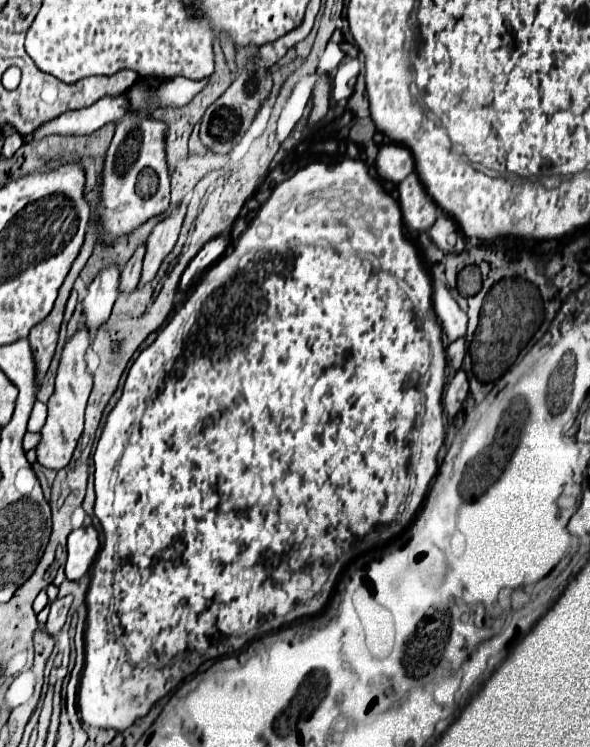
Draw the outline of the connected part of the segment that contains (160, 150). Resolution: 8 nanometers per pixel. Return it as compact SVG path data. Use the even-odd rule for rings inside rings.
M121 93L117 97L109 95L97 101L89 109L67 112L45 123L35 131L32 141L51 134L76 136L91 134L94 128L100 128L103 123L115 123L115 139L119 139L119 149L109 149L107 159L105 159L99 199L95 199L91 205L99 215L97 223L103 227L105 239L111 241L143 225L147 219L161 215L169 207L169 175L167 175L167 161L165 161L167 125L163 121L153 119L151 113L133 111L129 103L129 93ZM145 171L153 173L157 183L155 185L143 183L143 195L141 195L137 191L137 181L139 181L139 175Z

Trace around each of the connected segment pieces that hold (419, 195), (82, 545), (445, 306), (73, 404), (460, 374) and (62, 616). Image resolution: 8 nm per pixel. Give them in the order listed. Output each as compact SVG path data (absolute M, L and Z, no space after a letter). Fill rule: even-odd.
M411 173L403 183L399 183L397 191L403 225L407 229L427 231L435 223L439 211L437 207L433 207L433 199L429 199L429 195L421 191L421 181L417 179L417 175Z
M93 525L75 529L69 535L67 551L69 551L69 557L67 557L65 573L67 573L69 581L77 581L91 569L91 563L99 551L97 529Z
M439 283L435 285L433 291L433 307L437 313L437 319L443 327L443 333L447 335L447 341L453 343L455 339L465 337L467 331L467 315L459 309L459 305L455 303L455 299L451 297L449 289Z
M81 327L75 331L75 335L67 341L63 349L63 357L61 357L61 365L59 365L57 381L55 381L55 393L51 395L47 403L47 421L43 429L39 431L41 441L35 447L37 461L47 469L55 469L55 471L63 469L71 461L71 455L81 437L83 413L85 413L87 397L91 393L91 383L93 383L93 377L87 371L87 363L85 363L85 353L89 345L91 345L91 333L87 327Z
M463 369L457 371L451 381L455 381L455 383L447 383L447 387L445 387L443 409L445 409L445 413L447 413L449 417L455 417L455 415L461 411L461 407L463 407L463 403L465 403L465 399L467 399L469 383L461 383L461 381L467 381L467 375L465 375Z
M67 595L63 599L57 599L53 605L51 605L51 613L49 613L49 619L47 619L47 625L45 625L45 633L55 637L59 633L59 629L63 627L65 619L67 619L67 611L71 607L71 601L73 597Z

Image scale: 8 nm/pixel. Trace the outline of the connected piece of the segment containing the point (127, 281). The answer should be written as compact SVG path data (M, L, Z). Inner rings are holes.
M141 243L141 245L135 249L133 257L131 257L131 259L127 261L127 265L123 267L123 273L121 273L121 285L119 285L121 291L133 291L133 289L139 285L143 257L145 257L145 243Z

